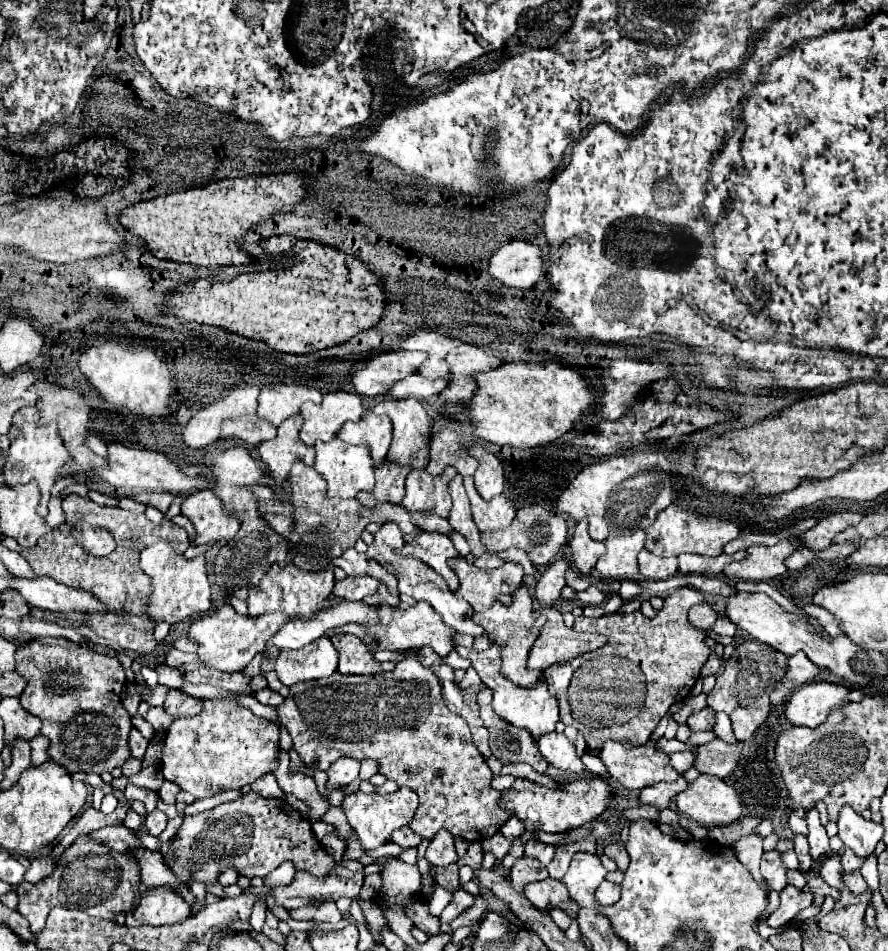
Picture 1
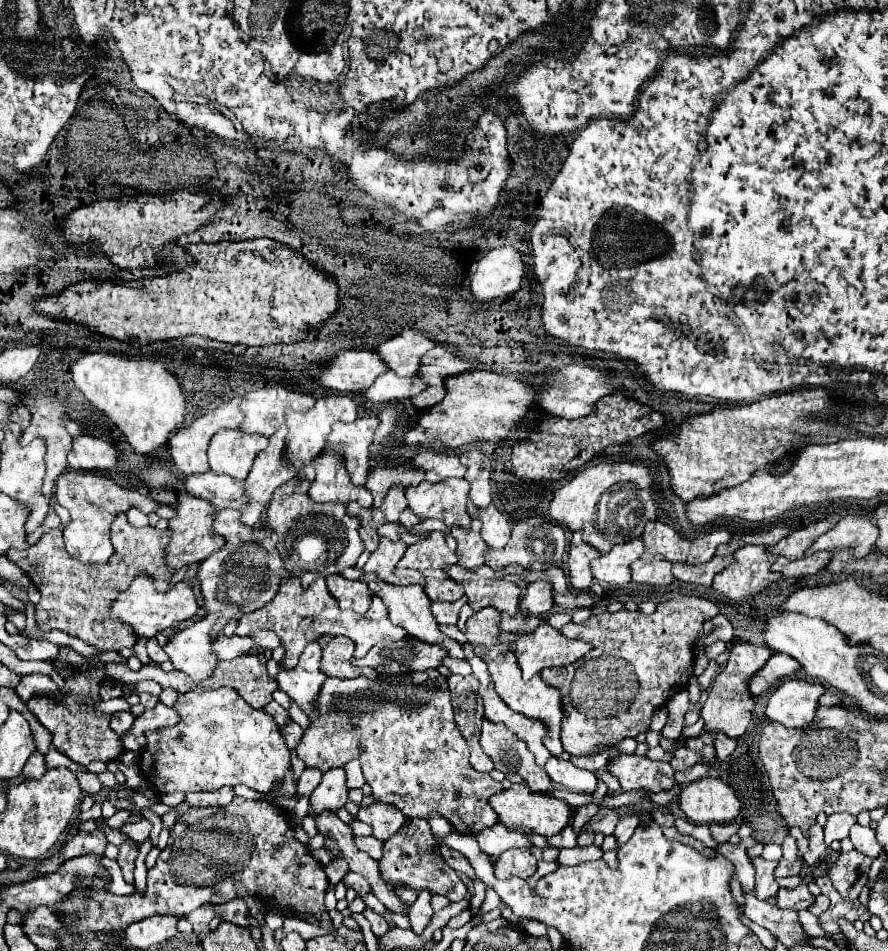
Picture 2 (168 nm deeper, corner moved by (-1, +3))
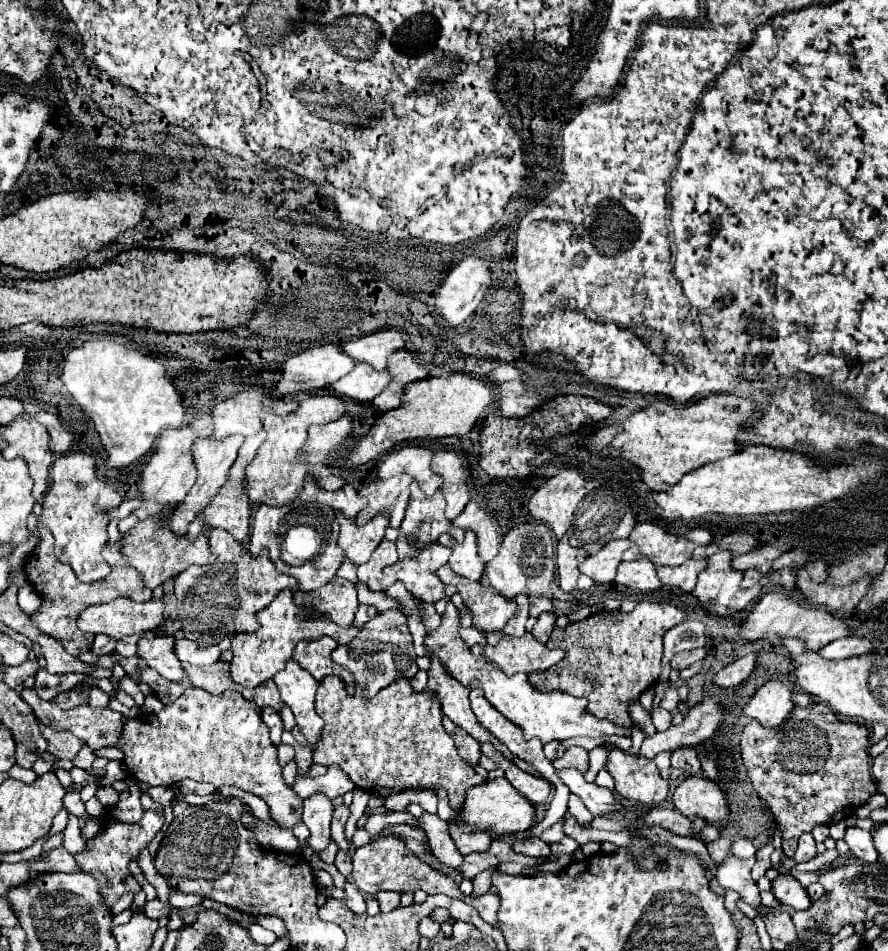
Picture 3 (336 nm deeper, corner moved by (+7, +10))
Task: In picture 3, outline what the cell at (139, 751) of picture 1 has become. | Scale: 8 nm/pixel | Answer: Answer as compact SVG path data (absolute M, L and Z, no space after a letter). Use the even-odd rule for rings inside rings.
M93 688L93 690L91 690L91 696L89 696L89 704L91 704L91 706L105 708L105 706L109 706L109 696L107 696L101 688Z

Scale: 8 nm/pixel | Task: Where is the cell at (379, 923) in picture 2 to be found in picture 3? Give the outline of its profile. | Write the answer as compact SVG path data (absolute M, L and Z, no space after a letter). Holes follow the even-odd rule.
M347 882L345 884L345 894L347 894L347 908L353 910L353 912L367 912L367 906L365 906L365 898L361 896L361 892L353 886L353 882Z

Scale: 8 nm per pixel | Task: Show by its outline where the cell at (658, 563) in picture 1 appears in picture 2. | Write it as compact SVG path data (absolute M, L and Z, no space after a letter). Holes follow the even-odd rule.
M655 559L655 561L635 561L631 565L631 579L633 583L641 585L671 585L673 575L671 575L671 563L665 559Z

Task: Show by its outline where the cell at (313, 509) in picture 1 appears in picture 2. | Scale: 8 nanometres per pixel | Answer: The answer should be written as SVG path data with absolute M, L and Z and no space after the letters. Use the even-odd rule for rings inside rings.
M291 479L285 485L281 485L267 507L267 525L271 531L277 533L277 549L283 559L285 569L301 579L303 587L309 587L317 577L327 577L331 573L343 573L347 567L355 567L359 555L361 555L361 539L359 539L359 523L357 517L349 517L343 503L313 503L313 499L307 493L295 493L295 487L301 483L301 479Z

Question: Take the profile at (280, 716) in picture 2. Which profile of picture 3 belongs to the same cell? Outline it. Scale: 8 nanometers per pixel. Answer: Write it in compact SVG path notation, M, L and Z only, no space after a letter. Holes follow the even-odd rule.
M263 708L263 710L261 710L261 718L263 718L263 722L269 726L269 730L271 730L273 744L281 744L281 732L283 732L281 716L279 716L273 708Z

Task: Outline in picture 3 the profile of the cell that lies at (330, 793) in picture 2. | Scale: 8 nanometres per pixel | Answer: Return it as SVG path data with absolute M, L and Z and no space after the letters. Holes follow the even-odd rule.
M315 792L313 796L303 800L303 822L311 830L309 846L313 850L323 850L329 844L329 822L333 816L333 802L323 792Z

